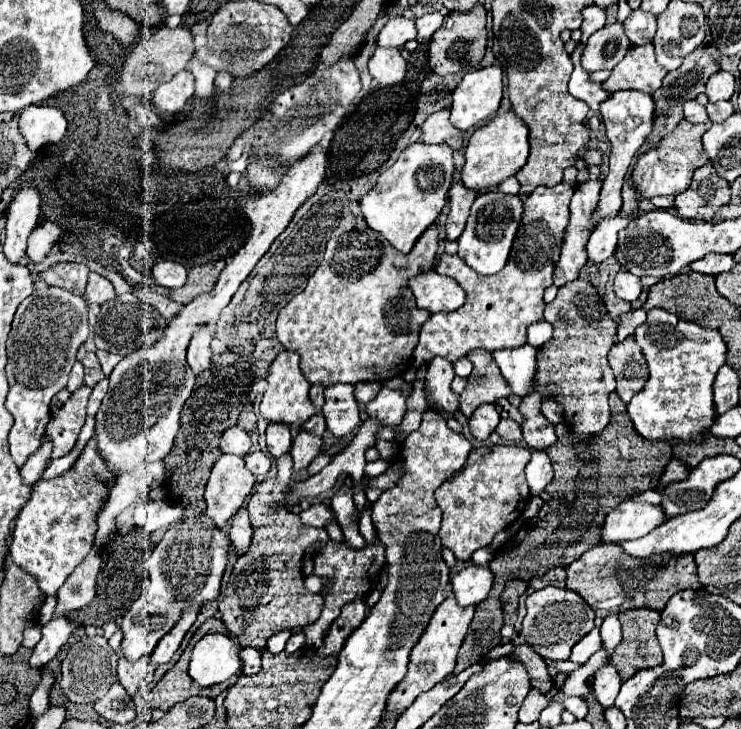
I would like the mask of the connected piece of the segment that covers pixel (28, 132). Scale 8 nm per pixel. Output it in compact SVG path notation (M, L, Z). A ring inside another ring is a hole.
M29 105L15 115L19 119L19 131L31 151L39 151L49 143L59 143L67 131L67 121L55 107Z

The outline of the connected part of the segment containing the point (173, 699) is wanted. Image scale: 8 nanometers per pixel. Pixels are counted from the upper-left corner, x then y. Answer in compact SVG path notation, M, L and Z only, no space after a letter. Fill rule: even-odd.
M187 653L181 655L181 659L163 675L163 679L153 687L153 707L161 711L169 711L175 703L185 701L193 695L207 695L207 697L217 697L223 689L231 687L237 677L231 677L227 683L213 685L213 687L199 687L189 675L187 675L187 663L189 657Z

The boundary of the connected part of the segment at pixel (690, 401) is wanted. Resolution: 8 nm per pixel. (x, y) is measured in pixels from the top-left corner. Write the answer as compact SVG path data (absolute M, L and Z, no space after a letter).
M651 309L647 313L647 319L643 325L639 325L635 329L635 341L639 343L647 365L649 365L649 381L647 385L631 399L631 403L627 405L629 417L637 429L639 435L647 437L647 439L701 439L701 433L707 431L707 427L711 427L713 423L713 379L717 369L725 363L725 341L723 337L713 331L713 329L705 329L699 327L691 321L683 321L677 315L665 311L665 309Z

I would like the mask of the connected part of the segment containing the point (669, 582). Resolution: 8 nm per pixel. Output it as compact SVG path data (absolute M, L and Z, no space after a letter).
M597 545L583 553L579 561L567 567L567 587L579 593L595 611L597 617L605 619L611 613L621 613L637 607L661 611L669 597L683 589L701 589L697 565L691 553L677 555L673 559L651 561L629 557L619 545Z

